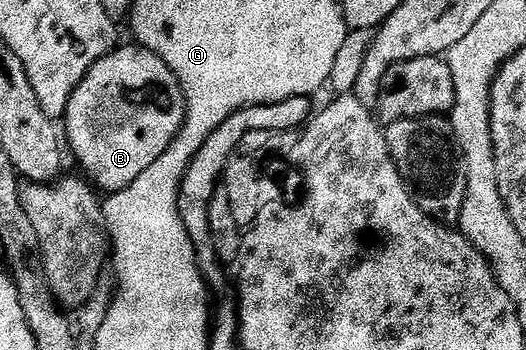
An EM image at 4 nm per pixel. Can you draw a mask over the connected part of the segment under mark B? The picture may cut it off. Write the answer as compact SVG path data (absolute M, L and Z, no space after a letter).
M138 44L130 45L120 45L101 60L97 60L93 68L89 68L81 84L77 84L65 115L66 145L69 150L71 145L76 160L83 165L82 173L100 191L107 190L108 195L129 188L129 184L133 184L133 180L137 180L137 176L141 176L141 172L145 172L149 164L153 164L164 154L169 144L173 144L178 136L187 115L187 97L183 95L181 84L169 64L165 64L165 60L161 60L161 56L157 56L152 50Z

